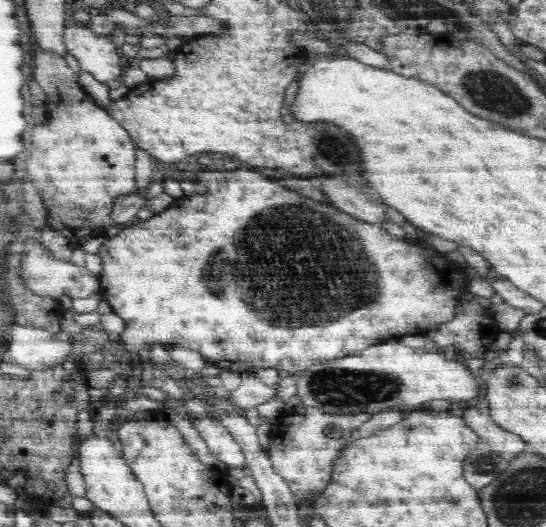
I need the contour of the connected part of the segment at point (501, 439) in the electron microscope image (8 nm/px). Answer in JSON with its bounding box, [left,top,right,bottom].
[462,393,530,456]

